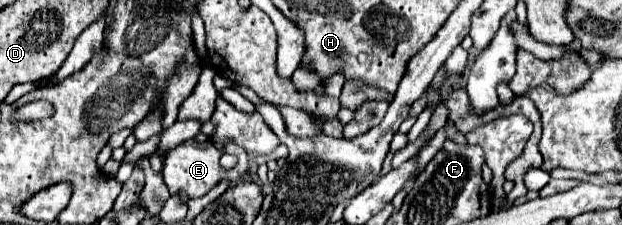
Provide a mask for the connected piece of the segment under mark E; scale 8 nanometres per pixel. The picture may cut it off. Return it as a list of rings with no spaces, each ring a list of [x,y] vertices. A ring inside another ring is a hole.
[[[194,139],[180,143],[178,147],[174,147],[164,161],[164,183],[170,189],[170,195],[176,195],[180,191],[188,193],[190,197],[204,197],[220,179],[228,179],[230,183],[236,183],[248,169],[248,155],[240,145],[226,145],[222,151],[216,149],[212,143],[198,143]],[[222,153],[230,153],[238,157],[238,165],[234,169],[220,169],[220,155]]]

